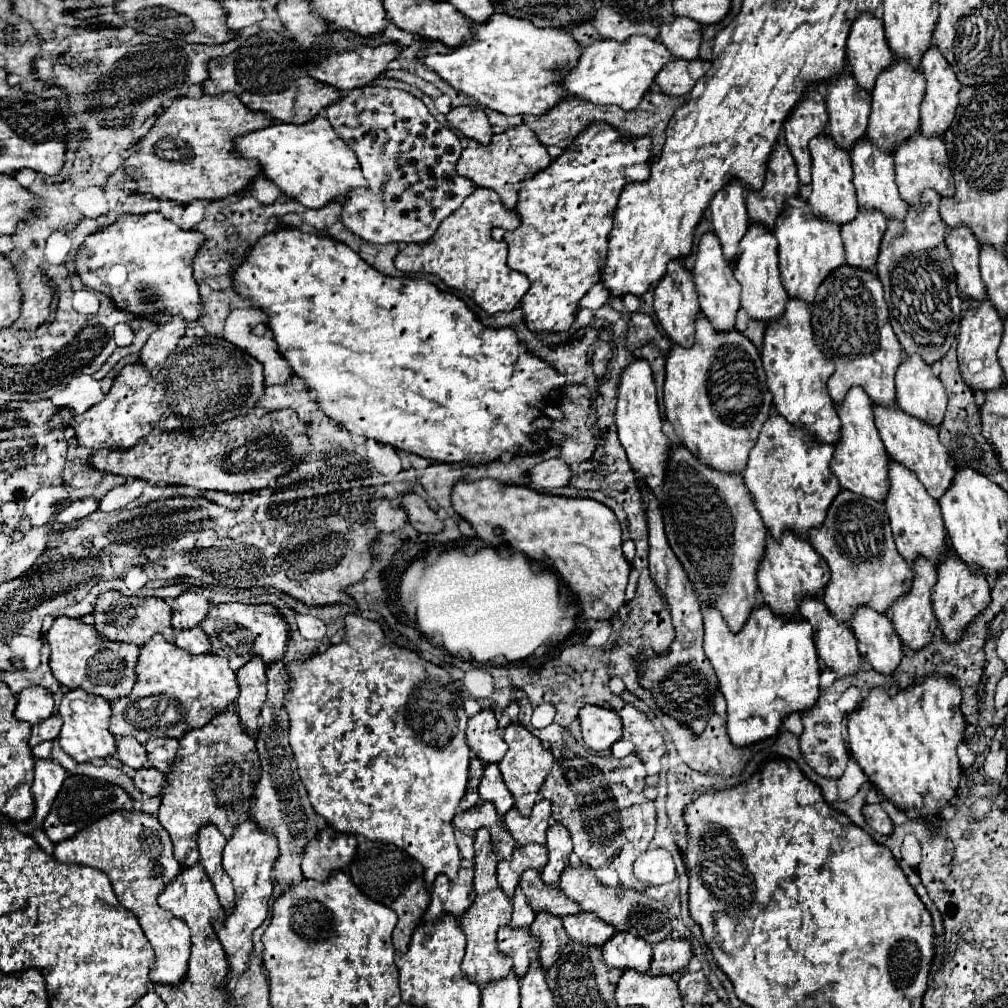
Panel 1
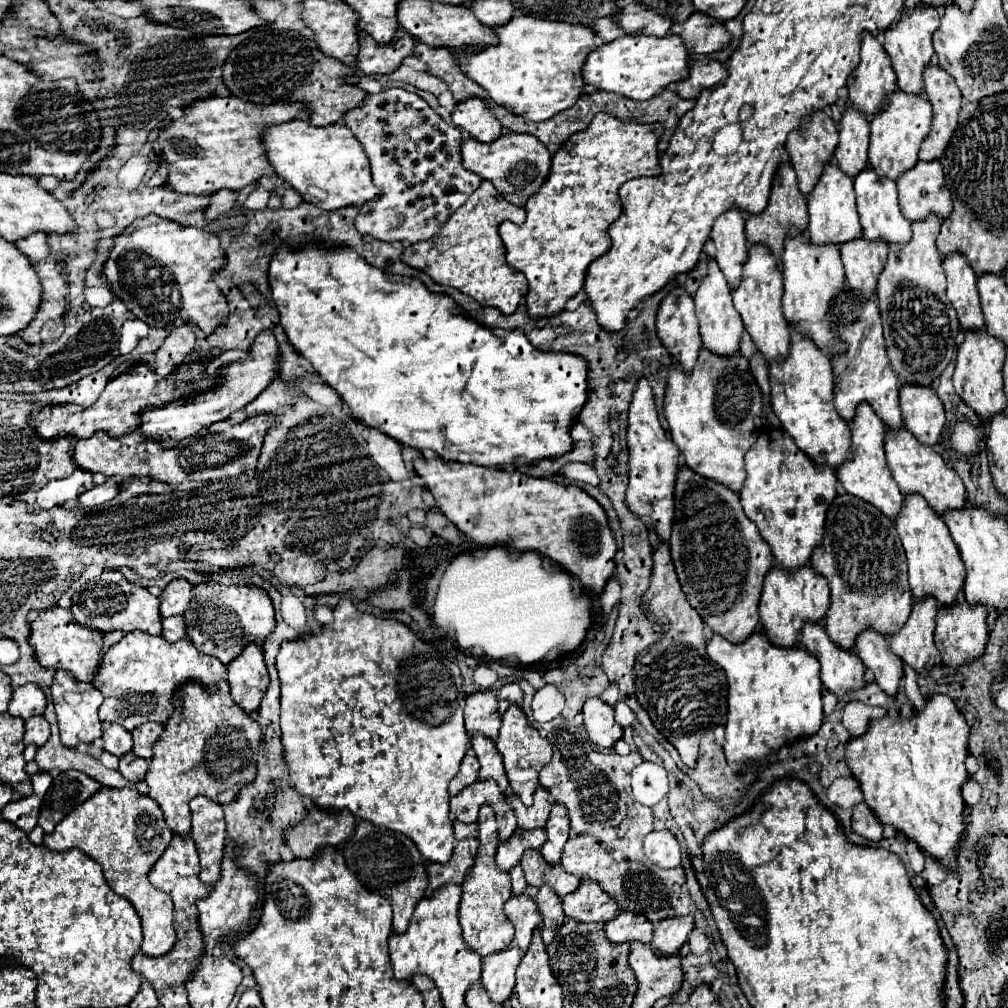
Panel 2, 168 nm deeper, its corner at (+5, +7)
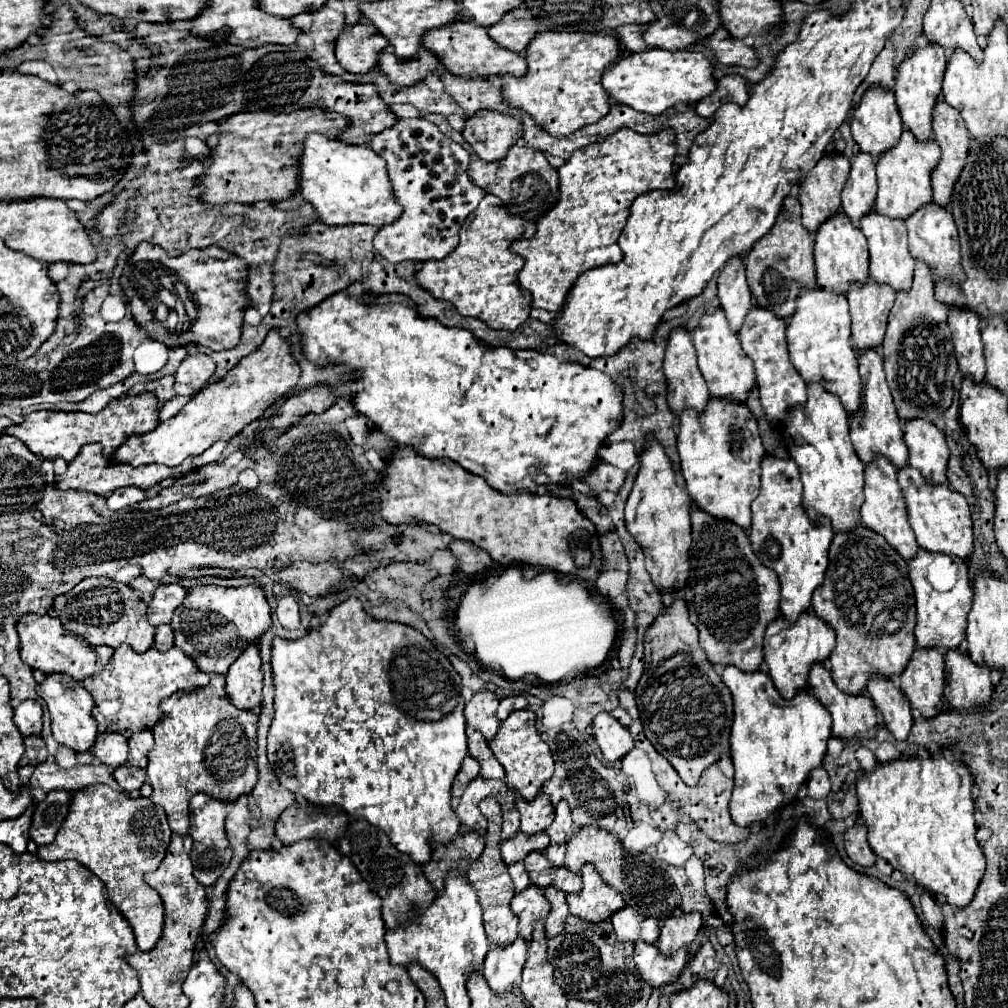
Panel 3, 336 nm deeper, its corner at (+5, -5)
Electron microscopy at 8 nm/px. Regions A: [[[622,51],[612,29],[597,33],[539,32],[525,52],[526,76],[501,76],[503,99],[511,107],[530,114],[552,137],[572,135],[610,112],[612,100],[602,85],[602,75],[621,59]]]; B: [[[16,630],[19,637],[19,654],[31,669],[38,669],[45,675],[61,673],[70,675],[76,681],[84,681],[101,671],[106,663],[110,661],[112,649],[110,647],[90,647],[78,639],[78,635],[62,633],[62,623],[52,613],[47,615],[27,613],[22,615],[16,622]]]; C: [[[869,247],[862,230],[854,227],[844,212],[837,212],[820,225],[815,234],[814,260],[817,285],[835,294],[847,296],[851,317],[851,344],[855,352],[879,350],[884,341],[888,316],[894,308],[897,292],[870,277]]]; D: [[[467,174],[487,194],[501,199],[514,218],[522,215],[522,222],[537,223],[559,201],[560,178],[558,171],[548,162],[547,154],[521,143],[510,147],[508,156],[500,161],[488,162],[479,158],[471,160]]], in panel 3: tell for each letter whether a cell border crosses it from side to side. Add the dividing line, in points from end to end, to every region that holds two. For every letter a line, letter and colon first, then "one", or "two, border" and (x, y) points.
A: one
B: one
C: two, border (870, 279), (863, 284), (853, 283), (849, 287), (847, 295)
D: one

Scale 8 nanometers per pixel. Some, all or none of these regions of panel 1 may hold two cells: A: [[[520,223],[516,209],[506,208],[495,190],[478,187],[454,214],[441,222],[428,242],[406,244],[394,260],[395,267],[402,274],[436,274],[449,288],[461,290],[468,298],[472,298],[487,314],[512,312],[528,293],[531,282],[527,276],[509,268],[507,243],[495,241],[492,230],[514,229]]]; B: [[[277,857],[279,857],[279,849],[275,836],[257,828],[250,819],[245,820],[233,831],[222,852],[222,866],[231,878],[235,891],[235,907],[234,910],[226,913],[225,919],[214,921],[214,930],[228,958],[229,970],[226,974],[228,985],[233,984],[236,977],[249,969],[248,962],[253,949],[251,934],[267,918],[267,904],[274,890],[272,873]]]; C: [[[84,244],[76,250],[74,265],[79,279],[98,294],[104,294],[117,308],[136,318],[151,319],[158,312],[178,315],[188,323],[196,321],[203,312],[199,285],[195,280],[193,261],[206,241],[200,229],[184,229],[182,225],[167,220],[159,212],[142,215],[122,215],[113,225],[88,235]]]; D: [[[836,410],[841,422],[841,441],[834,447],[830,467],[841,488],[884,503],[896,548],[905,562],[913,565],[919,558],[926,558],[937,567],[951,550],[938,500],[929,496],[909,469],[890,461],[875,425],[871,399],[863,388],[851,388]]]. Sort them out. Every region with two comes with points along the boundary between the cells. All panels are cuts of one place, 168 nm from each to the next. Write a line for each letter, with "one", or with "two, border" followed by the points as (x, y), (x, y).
A: one
B: one
C: one
D: two, border (889, 460), (887, 464), (887, 493), (883, 500), (884, 502)

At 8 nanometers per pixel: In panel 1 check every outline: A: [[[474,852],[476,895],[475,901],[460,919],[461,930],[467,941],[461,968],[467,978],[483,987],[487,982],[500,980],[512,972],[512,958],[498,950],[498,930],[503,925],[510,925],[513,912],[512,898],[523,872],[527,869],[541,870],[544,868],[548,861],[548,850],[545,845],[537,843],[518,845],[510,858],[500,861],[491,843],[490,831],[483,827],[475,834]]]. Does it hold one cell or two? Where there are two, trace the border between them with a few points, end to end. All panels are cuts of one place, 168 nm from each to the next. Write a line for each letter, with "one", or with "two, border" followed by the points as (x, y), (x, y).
A: two, border (499, 860), (496, 863), (498, 886), (511, 898)

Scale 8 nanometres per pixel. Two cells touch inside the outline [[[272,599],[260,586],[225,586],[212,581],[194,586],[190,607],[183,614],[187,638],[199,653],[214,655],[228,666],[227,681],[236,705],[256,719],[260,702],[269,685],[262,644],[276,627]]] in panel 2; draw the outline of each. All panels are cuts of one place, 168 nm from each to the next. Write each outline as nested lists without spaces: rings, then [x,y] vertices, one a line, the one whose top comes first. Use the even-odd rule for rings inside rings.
[[[212,581],[194,586],[190,607],[183,614],[187,638],[199,653],[214,655],[229,666],[250,643],[262,645],[276,627],[275,608],[272,599],[260,586],[241,584],[225,586]]]
[[[248,644],[228,666],[227,681],[236,705],[256,719],[260,702],[269,685],[269,674],[263,657],[262,645]]]

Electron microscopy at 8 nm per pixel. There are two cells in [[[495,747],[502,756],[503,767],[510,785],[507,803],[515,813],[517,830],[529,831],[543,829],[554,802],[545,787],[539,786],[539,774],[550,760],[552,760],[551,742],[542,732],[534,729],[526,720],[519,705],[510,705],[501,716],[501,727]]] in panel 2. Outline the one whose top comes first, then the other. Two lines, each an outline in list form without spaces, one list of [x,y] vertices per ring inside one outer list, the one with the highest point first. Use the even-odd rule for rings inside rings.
[[[510,705],[501,716],[501,727],[495,747],[502,756],[503,767],[510,785],[510,793],[517,796],[523,805],[530,806],[533,796],[539,787],[539,774],[550,760],[552,760],[551,742],[542,732],[534,729],[526,720],[519,705]]]
[[[542,786],[536,789],[530,806],[523,805],[522,801],[511,793],[507,795],[507,803],[515,813],[517,830],[521,831],[545,828],[554,804],[550,793]]]

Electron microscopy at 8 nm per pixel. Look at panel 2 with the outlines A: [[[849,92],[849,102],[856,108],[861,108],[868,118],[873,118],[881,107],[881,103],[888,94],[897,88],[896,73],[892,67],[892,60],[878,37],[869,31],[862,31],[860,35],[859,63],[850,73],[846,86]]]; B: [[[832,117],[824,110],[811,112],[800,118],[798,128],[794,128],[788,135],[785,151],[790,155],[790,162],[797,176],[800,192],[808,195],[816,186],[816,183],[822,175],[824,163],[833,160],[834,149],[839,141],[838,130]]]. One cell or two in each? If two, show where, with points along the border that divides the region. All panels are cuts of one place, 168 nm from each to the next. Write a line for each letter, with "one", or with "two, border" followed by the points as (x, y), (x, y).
A: one
B: one

